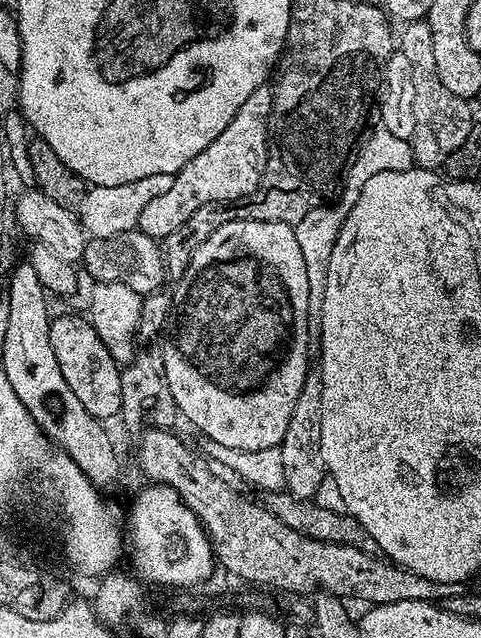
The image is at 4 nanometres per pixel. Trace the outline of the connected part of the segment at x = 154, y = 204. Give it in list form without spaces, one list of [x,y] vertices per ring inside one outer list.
[[[270,86],[253,89],[253,94],[246,99],[245,105],[241,105],[241,109],[237,109],[237,117],[225,125],[224,131],[174,175],[173,185],[169,185],[166,193],[145,205],[138,231],[162,241],[173,233],[173,229],[181,229],[181,225],[185,225],[185,221],[201,209],[201,205],[233,203],[252,195],[267,164],[267,121],[271,118],[272,105]]]

